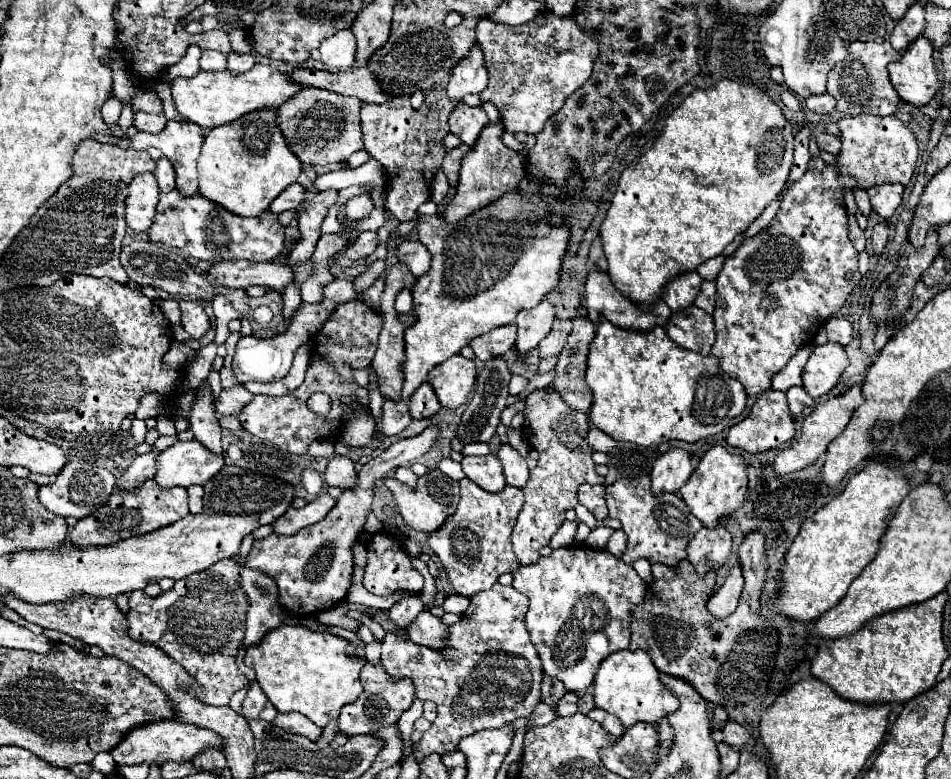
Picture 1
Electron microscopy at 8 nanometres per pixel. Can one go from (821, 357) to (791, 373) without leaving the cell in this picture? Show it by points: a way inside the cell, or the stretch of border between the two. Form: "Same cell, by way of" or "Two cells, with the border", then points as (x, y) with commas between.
Two cells, with the border (803, 387), (802, 374), (804, 371), (804, 366), (806, 365), (806, 362), (810, 359), (811, 353), (814, 351), (815, 345)

